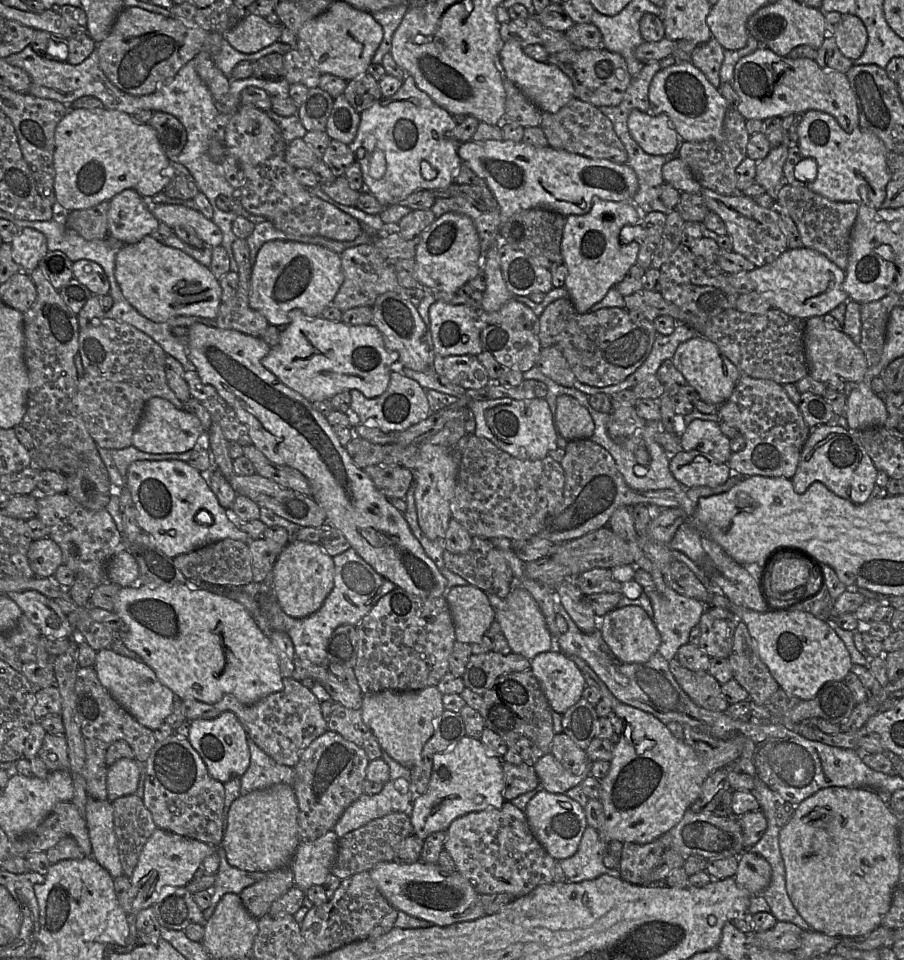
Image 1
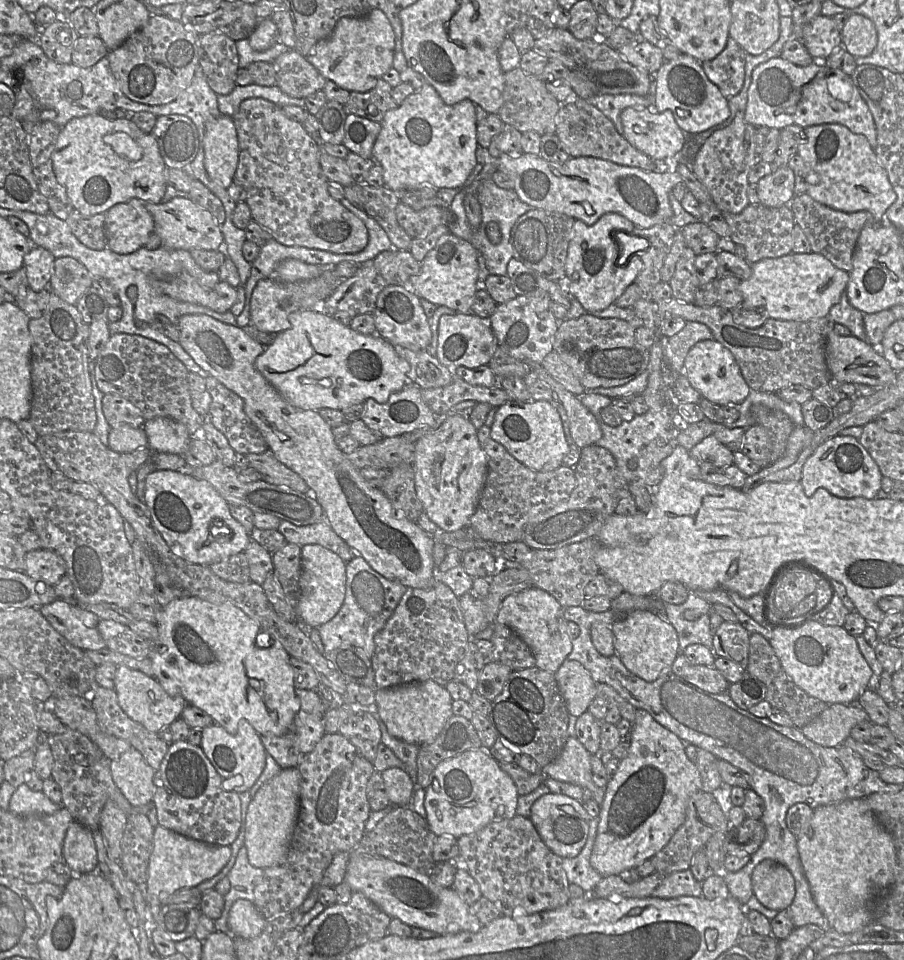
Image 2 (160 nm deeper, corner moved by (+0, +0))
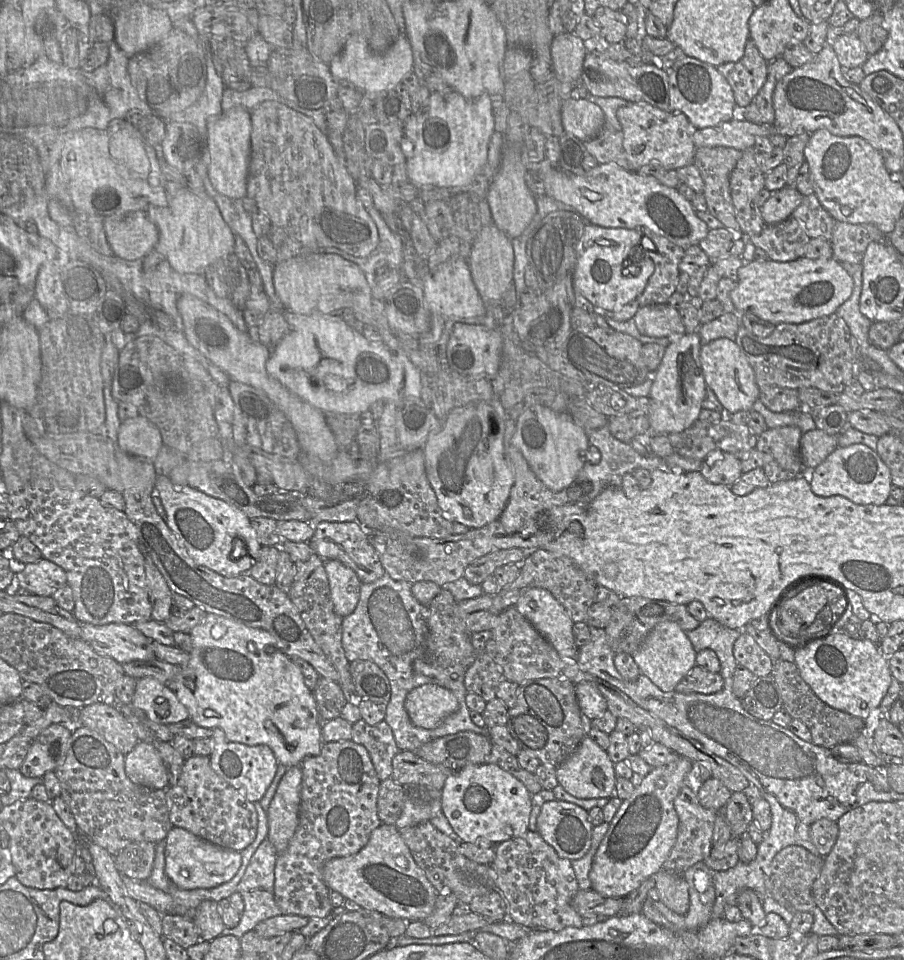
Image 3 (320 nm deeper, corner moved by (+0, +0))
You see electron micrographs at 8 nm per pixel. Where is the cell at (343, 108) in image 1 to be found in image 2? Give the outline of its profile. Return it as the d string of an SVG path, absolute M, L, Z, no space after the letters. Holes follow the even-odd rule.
M347 114L345 119L345 134L343 145L350 152L356 153L363 158L371 159L373 146L381 130L381 123Z

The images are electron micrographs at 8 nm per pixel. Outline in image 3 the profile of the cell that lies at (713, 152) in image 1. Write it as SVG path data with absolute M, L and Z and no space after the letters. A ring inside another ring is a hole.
M755 149L743 151L730 174L729 185L735 218L744 235L760 234L765 226L757 195L765 188L765 175L757 165Z

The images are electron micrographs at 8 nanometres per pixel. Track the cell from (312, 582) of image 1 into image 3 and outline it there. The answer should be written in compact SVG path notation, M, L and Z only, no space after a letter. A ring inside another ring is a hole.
M335 559L324 560L335 612L345 617L356 608L361 582L353 569Z

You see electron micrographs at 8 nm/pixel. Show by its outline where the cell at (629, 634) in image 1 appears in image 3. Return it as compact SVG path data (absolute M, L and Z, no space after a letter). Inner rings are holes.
M664 621L649 632L632 656L641 674L645 675L661 691L672 692L689 670L696 665L696 655L697 652L680 625L676 622Z

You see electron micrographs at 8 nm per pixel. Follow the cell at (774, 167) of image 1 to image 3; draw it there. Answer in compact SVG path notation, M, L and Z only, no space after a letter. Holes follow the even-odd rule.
M785 186L770 192L770 197L760 208L765 225L777 224L792 217L804 197L795 186Z

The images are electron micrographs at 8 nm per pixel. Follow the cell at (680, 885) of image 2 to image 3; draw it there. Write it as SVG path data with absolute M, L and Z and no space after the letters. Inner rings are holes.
M703 861L697 862L682 873L688 883L690 907L685 914L677 914L660 900L654 901L656 909L674 926L674 931L698 930L712 919L715 902L713 873Z

